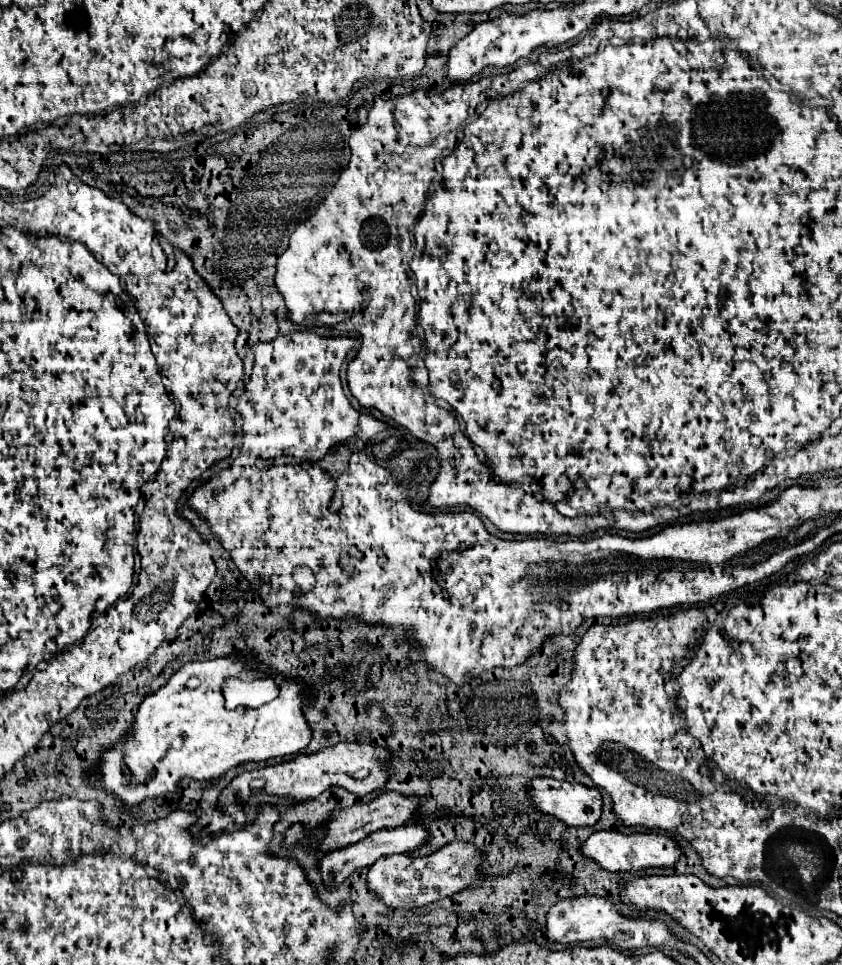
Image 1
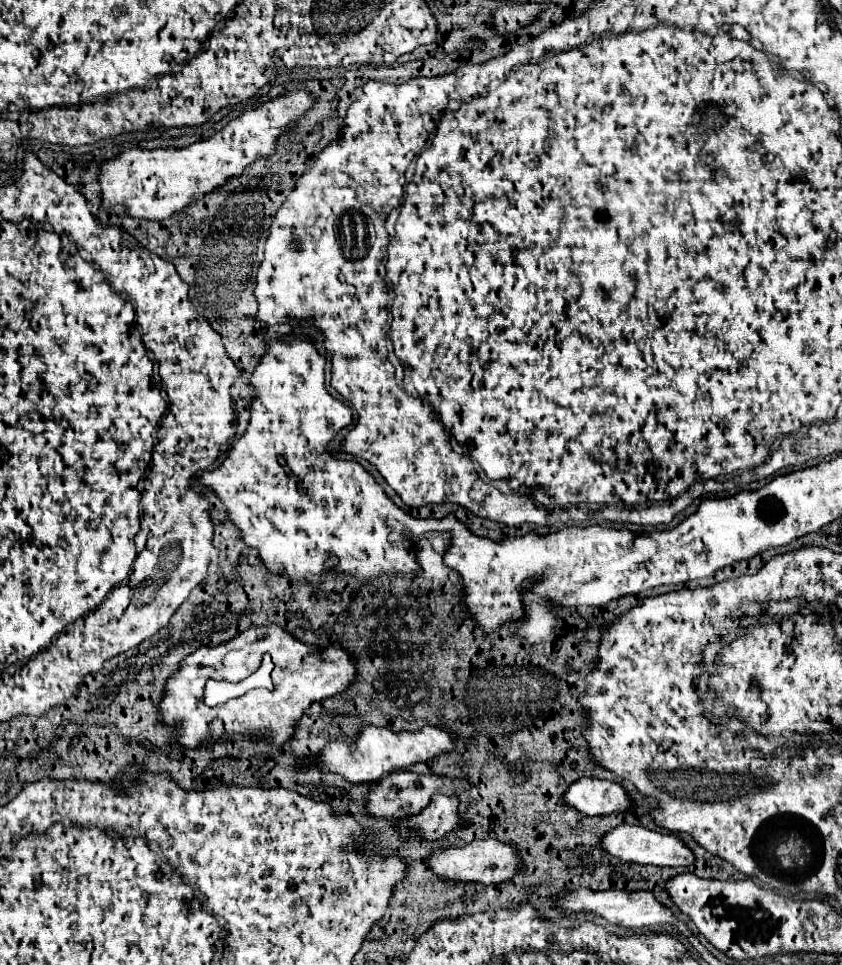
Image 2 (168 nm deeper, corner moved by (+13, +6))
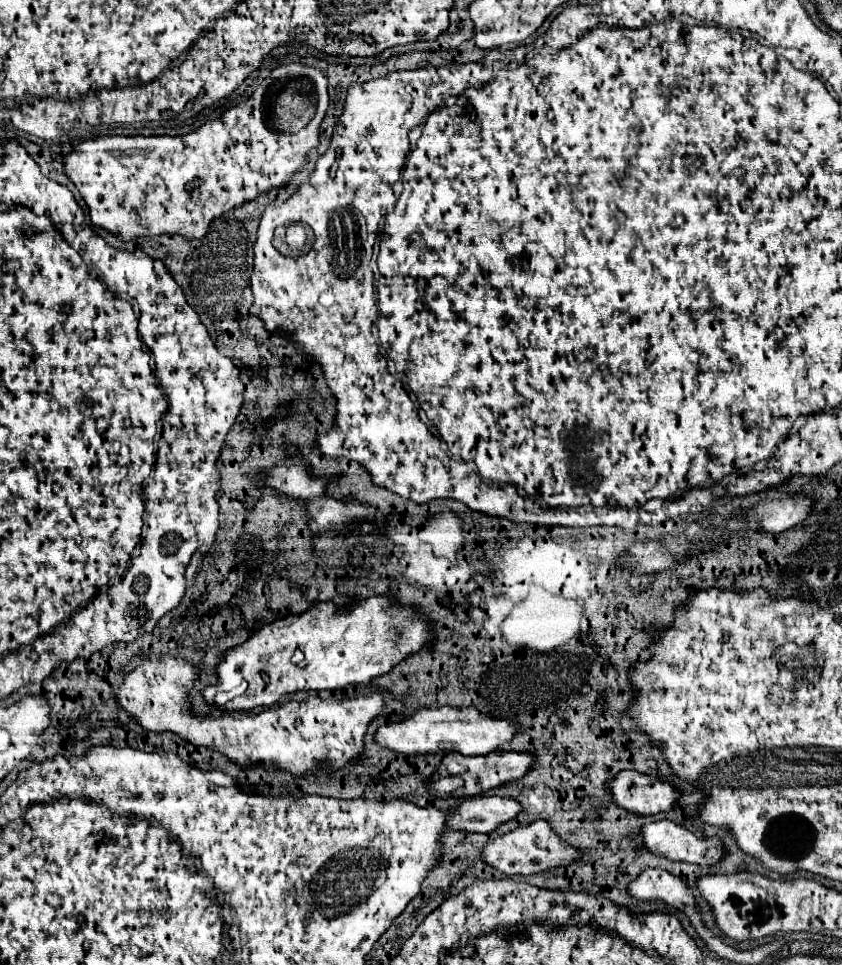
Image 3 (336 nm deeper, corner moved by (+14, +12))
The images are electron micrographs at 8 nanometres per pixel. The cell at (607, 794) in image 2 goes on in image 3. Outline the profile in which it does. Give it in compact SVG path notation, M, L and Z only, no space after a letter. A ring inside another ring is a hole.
M620 771L606 781L606 789L618 807L636 815L670 811L678 799L678 791L670 783L662 783L656 777L638 771Z

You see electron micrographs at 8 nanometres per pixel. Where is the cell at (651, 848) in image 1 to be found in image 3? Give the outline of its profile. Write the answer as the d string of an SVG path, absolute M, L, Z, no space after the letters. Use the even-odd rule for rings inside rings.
M672 821L648 823L640 829L640 835L648 851L672 861L714 865L724 857L724 847L718 839L702 839Z

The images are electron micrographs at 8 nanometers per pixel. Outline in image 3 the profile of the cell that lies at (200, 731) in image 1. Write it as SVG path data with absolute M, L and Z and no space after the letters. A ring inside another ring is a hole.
M376 595L368 597L366 601L352 601L352 599L336 599L334 603L316 603L308 611L300 615L286 615L280 617L272 623L266 623L264 627L252 631L252 635L236 645L226 649L220 655L220 661L216 665L216 685L208 685L202 691L204 701L210 705L210 699L214 697L214 691L225 691L234 688L234 683L240 683L240 679L250 679L250 691L246 695L235 697L231 702L222 707L224 711L244 711L244 709L256 709L256 707L266 707L278 703L284 695L296 693L296 691L334 691L342 689L346 685L354 683L368 683L374 677L380 677L388 673L390 667L394 667L398 661L404 659L404 655L418 651L424 643L432 639L428 627L426 627L426 617L416 613L412 607L398 607L392 597L386 595ZM344 605L352 605L348 611L342 611ZM296 653L302 653L302 661L294 661ZM258 671L268 671L270 673L270 685L262 687L262 681L258 679Z

